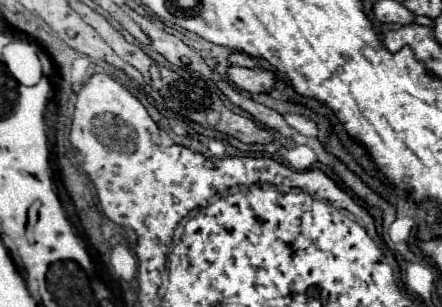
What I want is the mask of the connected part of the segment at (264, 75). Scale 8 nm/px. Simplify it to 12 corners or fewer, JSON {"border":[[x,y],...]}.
{"border":[[229,67],[231,81],[249,93],[277,83],[269,69]]}

